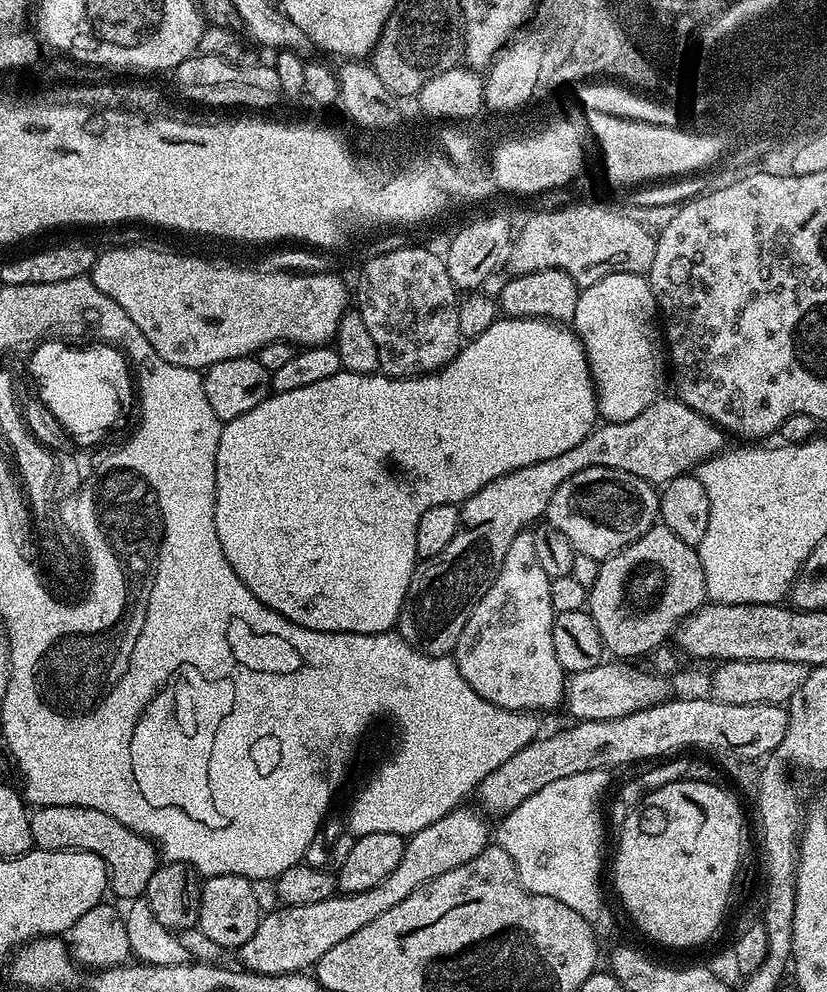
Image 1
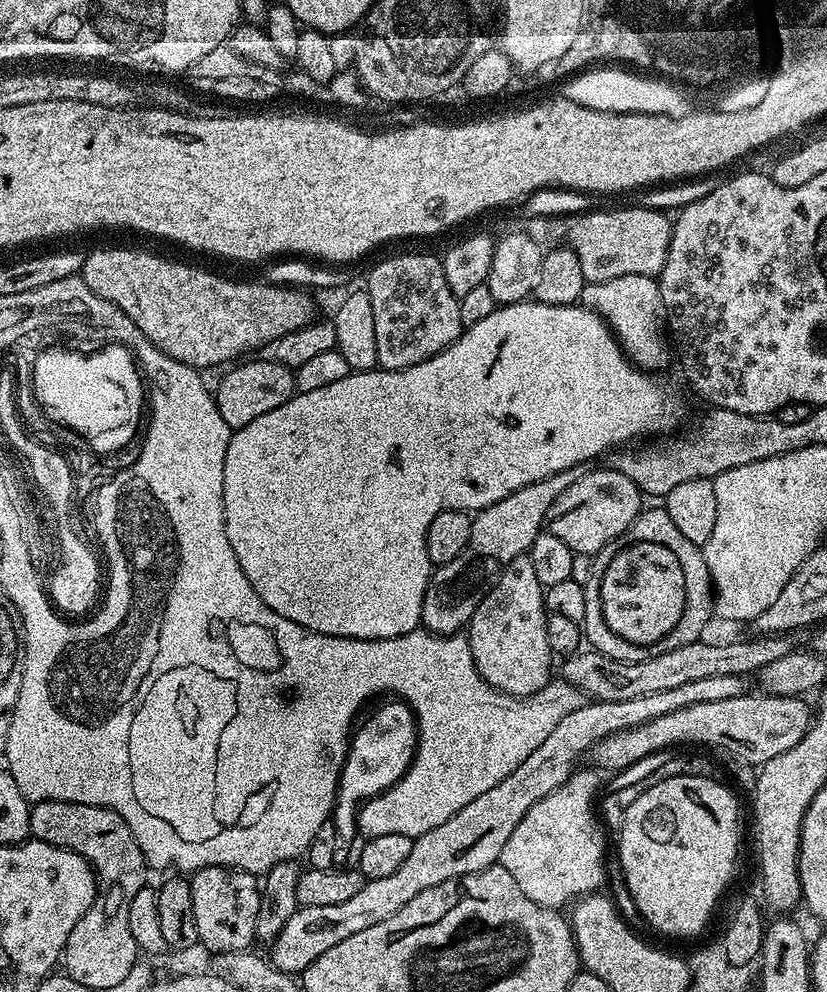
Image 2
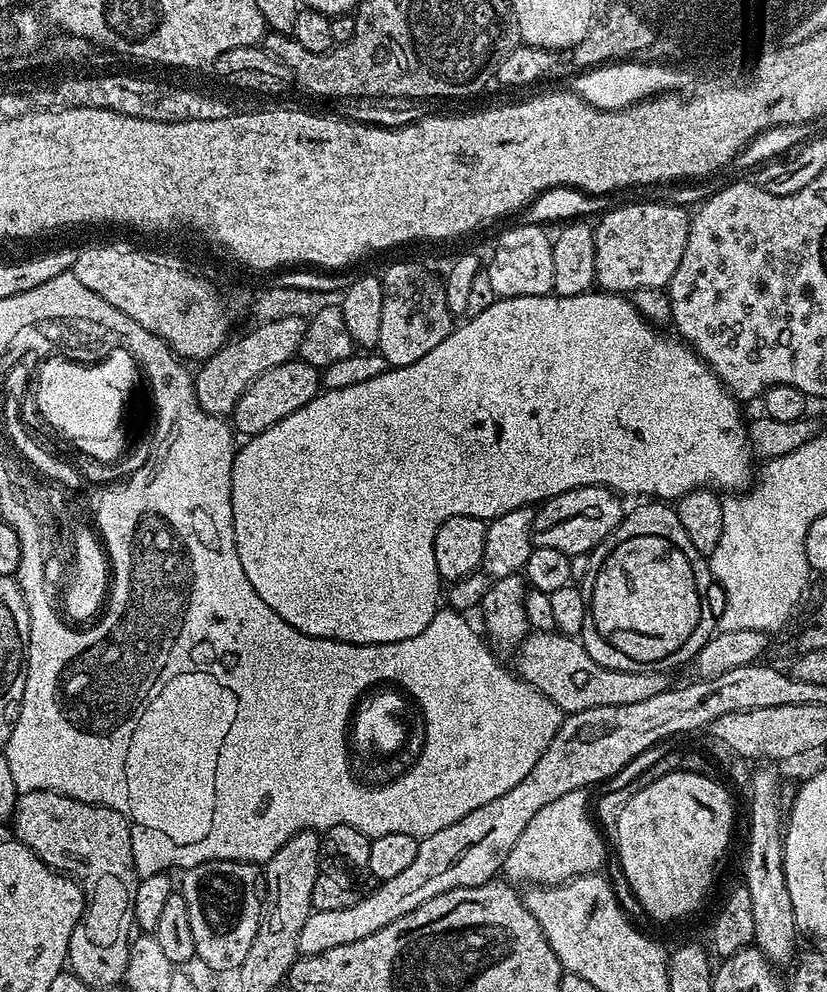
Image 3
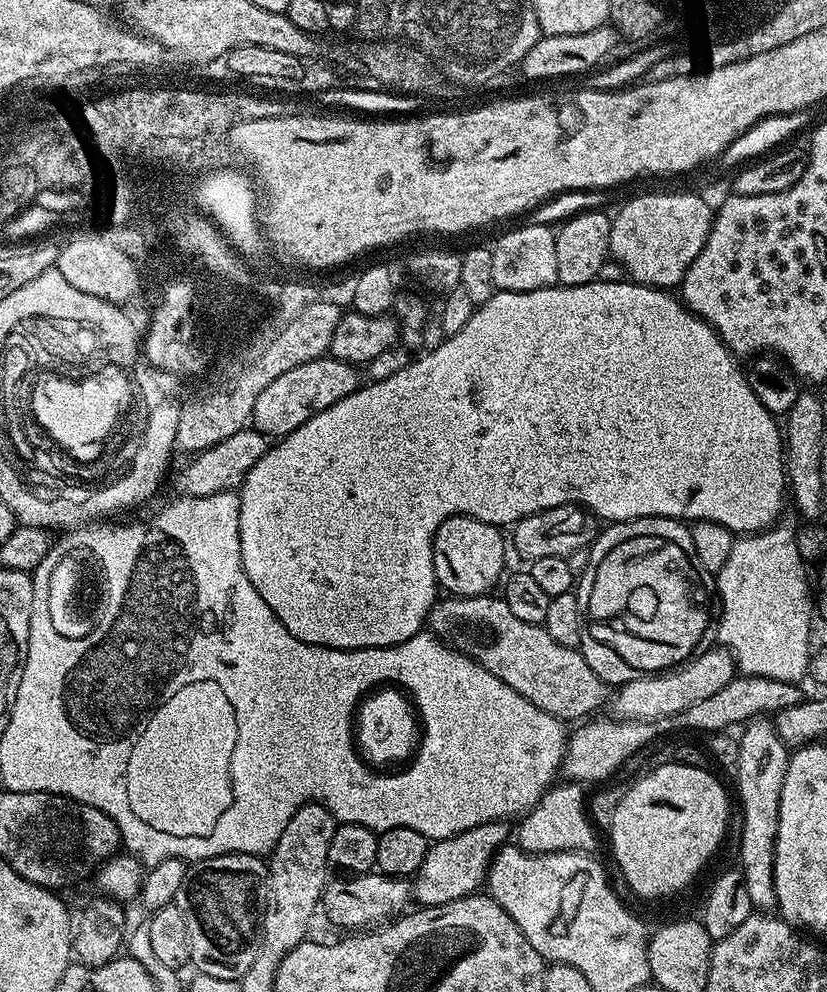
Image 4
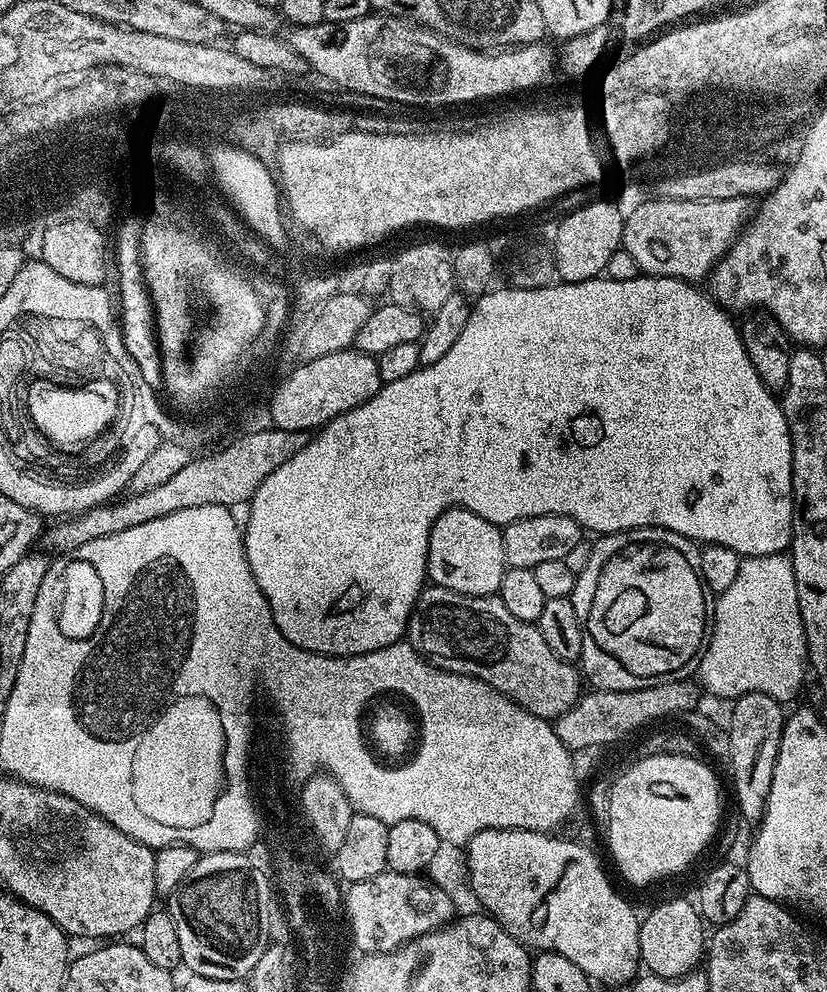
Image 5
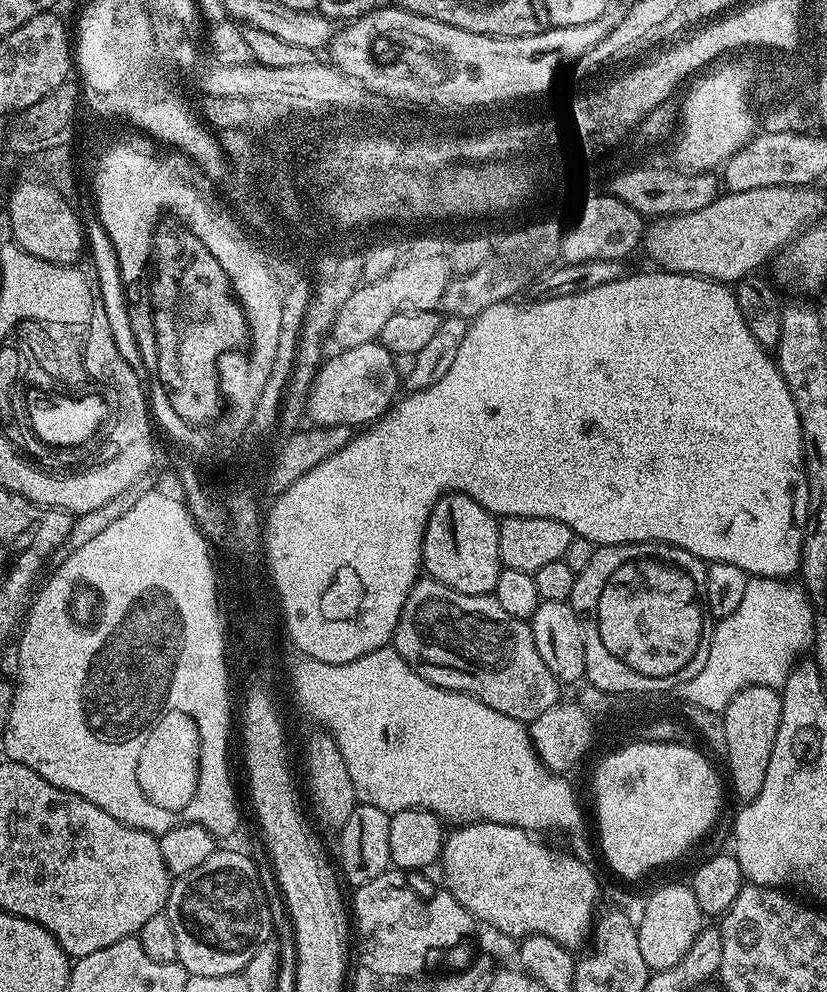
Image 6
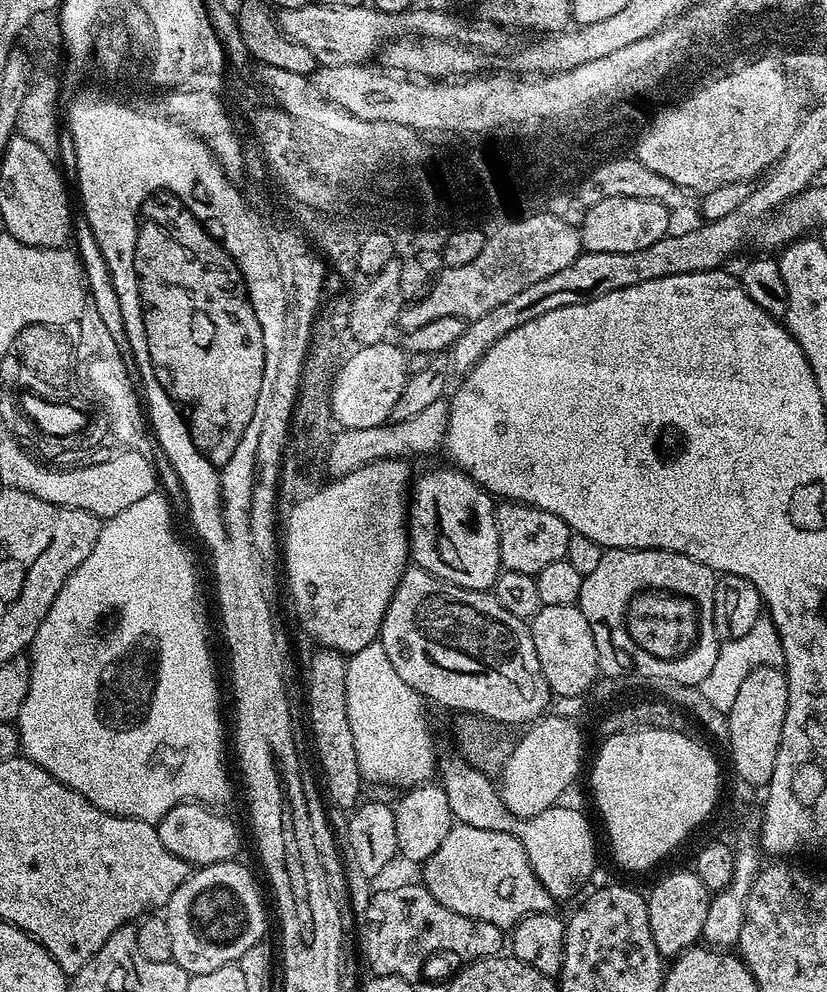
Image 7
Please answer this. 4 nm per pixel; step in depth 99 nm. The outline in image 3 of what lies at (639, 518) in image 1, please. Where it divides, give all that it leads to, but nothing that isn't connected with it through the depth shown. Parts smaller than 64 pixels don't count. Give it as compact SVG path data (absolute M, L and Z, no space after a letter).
M582 486L574 490L566 490L554 498L543 501L535 509L532 517L532 543L535 547L550 546L554 550L562 550L562 554L574 557L583 552L591 553L610 533L620 525L621 497L609 488Z

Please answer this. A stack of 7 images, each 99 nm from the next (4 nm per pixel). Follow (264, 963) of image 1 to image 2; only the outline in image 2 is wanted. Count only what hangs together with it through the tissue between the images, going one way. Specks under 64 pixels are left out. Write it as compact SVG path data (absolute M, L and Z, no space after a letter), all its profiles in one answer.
M718 674L714 678L701 678L699 682L685 682L675 690L658 690L658 694L626 698L626 702L586 702L578 710L566 714L566 718L554 726L550 738L546 738L546 742L542 742L542 746L538 746L538 750L534 750L534 754L530 754L530 758L526 758L526 762L522 762L514 774L506 774L506 778L502 778L494 790L486 790L486 794L462 806L462 810L458 810L454 818L446 818L442 826L434 826L434 830L426 830L426 834L415 837L410 854L406 854L406 862L402 862L394 874L365 880L364 888L358 890L354 898L338 902L338 906L297 907L296 912L290 914L286 926L282 926L276 939L271 941L271 964L289 974L303 974L310 962L322 958L330 946L338 946L338 942L346 942L346 938L366 930L366 926L374 926L390 918L390 914L398 914L398 910L402 910L410 898L422 894L422 890L430 890L430 886L486 870L499 861L502 846L506 846L514 826L518 826L518 822L522 822L526 816L526 810L567 782L574 771L572 763L583 752L584 755L591 753L592 747L601 738L698 702L722 702L726 698L738 698L745 695L744 684L746 680L743 676Z

